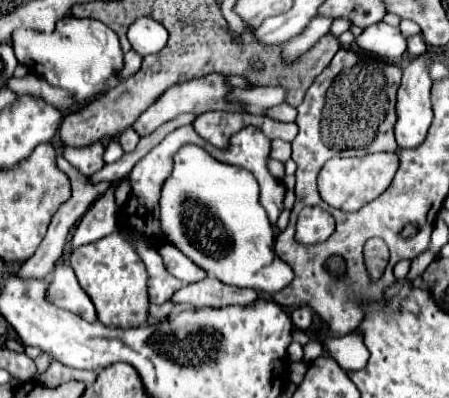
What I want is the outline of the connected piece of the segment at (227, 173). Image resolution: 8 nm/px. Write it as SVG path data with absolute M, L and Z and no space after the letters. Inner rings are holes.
M185 144L173 156L173 172L161 186L159 224L165 240L193 260L207 276L229 286L255 288L261 294L273 294L293 280L293 270L287 264L273 264L273 228L259 204L259 184L245 168L217 162L207 150L195 144ZM189 206L209 208L219 220L217 230L205 230L205 240L189 238L183 228L183 212Z

